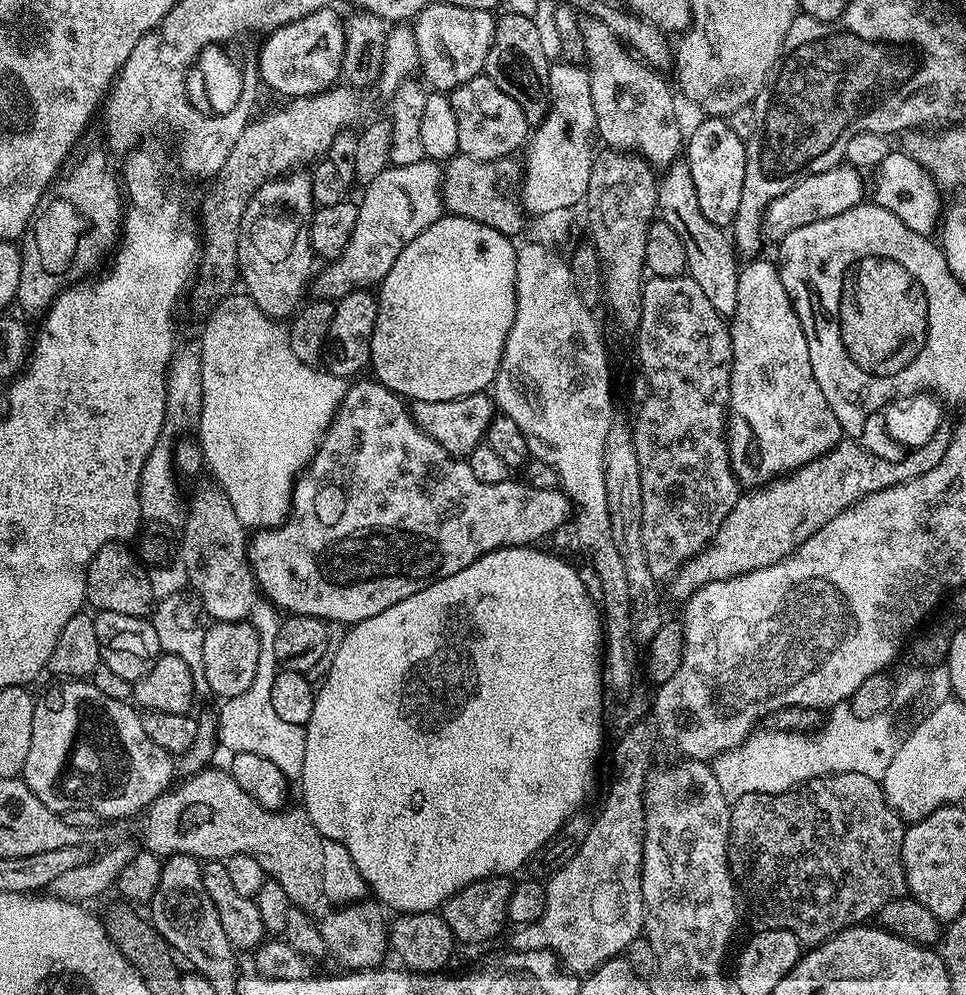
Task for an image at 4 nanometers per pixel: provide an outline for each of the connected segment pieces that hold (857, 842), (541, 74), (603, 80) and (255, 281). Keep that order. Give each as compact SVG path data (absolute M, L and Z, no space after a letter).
M849 772L816 776L791 792L746 794L731 809L728 867L764 928L790 930L801 945L815 946L842 930L871 921L891 899L905 895L900 847L906 824L888 805L881 781Z
M505 11L503 15L504 17L501 15L497 19L492 45L486 54L483 75L488 76L490 82L494 82L494 86L498 86L498 90L502 90L502 94L510 94L510 98L514 98L514 102L518 102L518 106L522 106L522 114L526 114L529 125L535 126L543 122L550 103L548 91L550 59L548 60L547 54L544 53L546 40L538 34L538 27L536 27L533 17L514 14L509 11Z
M584 18L584 19L581 19L581 21L580 21L580 28L581 28L581 32L582 32L582 38L585 39L586 67L588 69L588 77L590 78L590 102L594 102L594 114L596 115L596 132L598 133L599 139L601 136L601 138L604 139L606 143L608 143L605 145L607 145L607 147L609 149L612 149L612 150L615 150L618 152L623 152L625 154L631 154L633 156L642 157L645 162L652 165L653 169L656 169L656 170L663 170L663 169L667 168L668 165L677 163L679 156L676 156L676 155L678 155L679 152L681 155L681 152L682 152L682 136L681 136L681 140L680 140L680 124L678 121L676 121L676 100L677 100L677 97L674 95L674 92L673 92L674 97L672 97L672 92L670 89L668 89L667 82L664 81L662 77L660 77L663 75L657 74L655 71L653 71L653 69L651 69L651 68L645 66L643 63L641 63L641 61L639 59L637 59L637 57L635 55L633 55L633 53L631 51L629 51L629 49L627 47L625 47L625 45L620 43L618 37L615 36L614 33L612 33L612 31L610 30L610 26L602 26L602 22L598 22L597 20L594 20L591 18Z
M296 170L283 178L273 178L266 181L256 195L248 201L248 207L244 209L240 219L240 237L236 243L238 254L239 279L242 281L243 291L255 302L258 310L273 322L283 321L291 317L301 307L306 296L306 289L314 276L314 253L312 243L308 240L307 223L312 219L314 205L312 203L312 181L309 173L304 170Z

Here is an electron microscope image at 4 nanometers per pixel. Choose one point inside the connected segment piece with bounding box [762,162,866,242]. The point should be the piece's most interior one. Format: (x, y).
(814, 196)

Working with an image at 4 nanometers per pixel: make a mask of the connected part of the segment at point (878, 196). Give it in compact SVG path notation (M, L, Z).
M892 150L886 154L870 176L870 200L871 203L882 206L882 210L890 210L910 230L914 230L920 236L928 236L937 227L938 217L942 212L940 194L942 188L934 177L925 169L906 155L904 151Z

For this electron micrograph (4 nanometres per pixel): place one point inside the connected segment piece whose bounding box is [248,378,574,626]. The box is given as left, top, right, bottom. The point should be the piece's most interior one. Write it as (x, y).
(381, 511)

